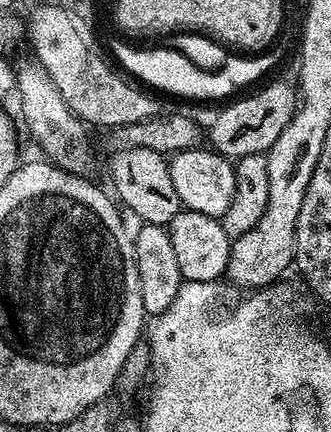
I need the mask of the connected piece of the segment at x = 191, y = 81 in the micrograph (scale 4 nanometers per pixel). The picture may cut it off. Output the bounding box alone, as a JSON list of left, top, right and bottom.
[112,41,288,99]

